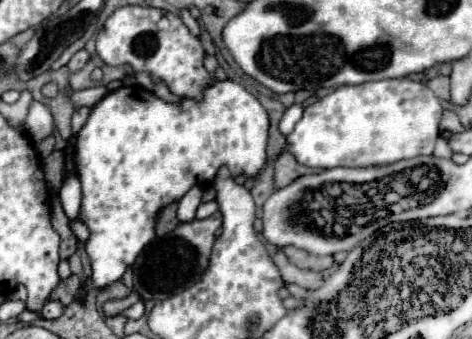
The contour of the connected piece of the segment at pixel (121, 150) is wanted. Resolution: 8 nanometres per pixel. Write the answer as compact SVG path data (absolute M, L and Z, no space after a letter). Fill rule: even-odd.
M225 80L225 82L215 82L213 86L205 88L203 92L203 100L195 102L195 100L183 100L181 104L171 104L171 102L163 102L161 98L157 98L155 94L143 90L143 88L119 88L115 92L109 92L99 104L95 104L91 108L91 114L87 118L87 124L81 128L81 132L77 134L77 144L75 144L75 164L77 164L77 178L83 184L83 206L81 206L81 222L85 222L91 230L91 238L85 242L85 250L91 258L91 268L93 268L93 276L91 276L91 288L85 290L99 290L105 288L113 282L117 282L125 270L135 262L135 258L141 254L141 250L155 240L155 220L157 214L161 212L163 206L171 204L173 200L179 200L193 184L197 182L211 182L217 174L217 170L221 166L229 166L229 170L233 172L233 176L245 174L245 176L253 176L257 174L267 158L267 130L269 130L269 118L265 108L259 104L259 100L249 94L241 84L233 82L233 80Z

